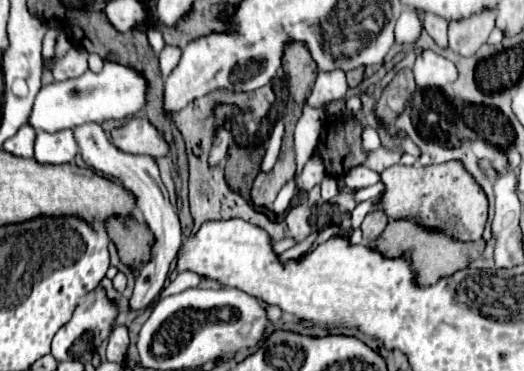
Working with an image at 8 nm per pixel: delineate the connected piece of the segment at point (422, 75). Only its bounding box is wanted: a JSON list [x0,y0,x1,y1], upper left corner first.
[414,49,458,87]

